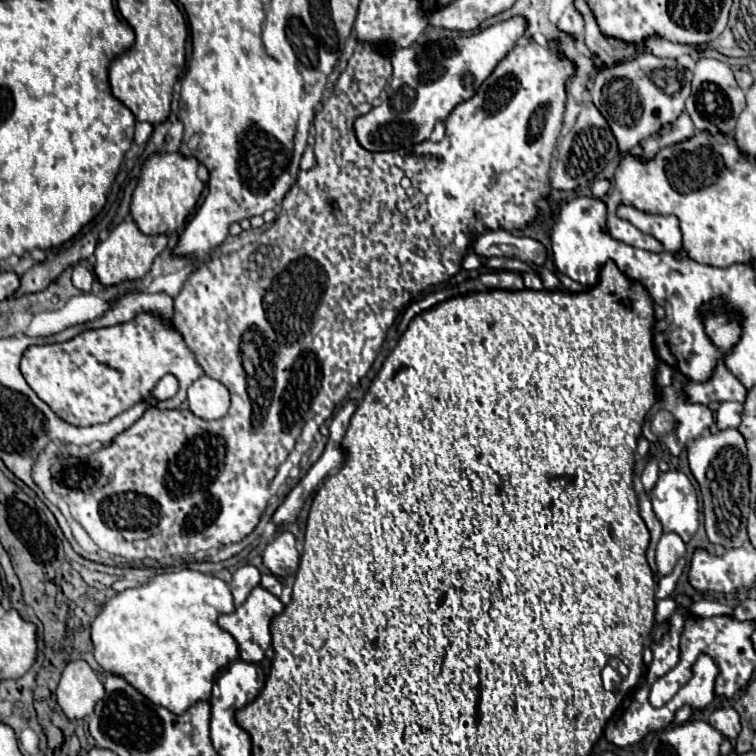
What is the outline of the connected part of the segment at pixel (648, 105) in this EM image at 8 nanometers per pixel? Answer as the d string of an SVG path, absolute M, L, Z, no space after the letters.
M641 53L633 61L601 69L595 77L591 97L603 113L619 143L619 151L629 151L643 139L653 135L661 125L673 123L685 109L685 99L691 93L691 71L683 69L673 59L661 59Z

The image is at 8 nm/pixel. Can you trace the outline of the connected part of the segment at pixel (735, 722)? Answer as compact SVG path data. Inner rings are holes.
M723 707L711 713L709 723L719 729L727 739L735 739L741 731L741 723L739 723L739 713L733 707Z

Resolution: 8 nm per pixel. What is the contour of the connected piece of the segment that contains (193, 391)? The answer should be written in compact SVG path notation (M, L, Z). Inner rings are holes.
M203 375L199 377L187 391L189 395L189 409L205 419L221 419L229 409L229 391L219 381Z

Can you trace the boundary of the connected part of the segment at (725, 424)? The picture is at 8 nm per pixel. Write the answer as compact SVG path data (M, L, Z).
M737 401L721 403L719 411L715 413L717 427L719 427L719 429L739 427L739 423L741 423L741 411L743 411L743 405L741 405L741 403L737 403Z

